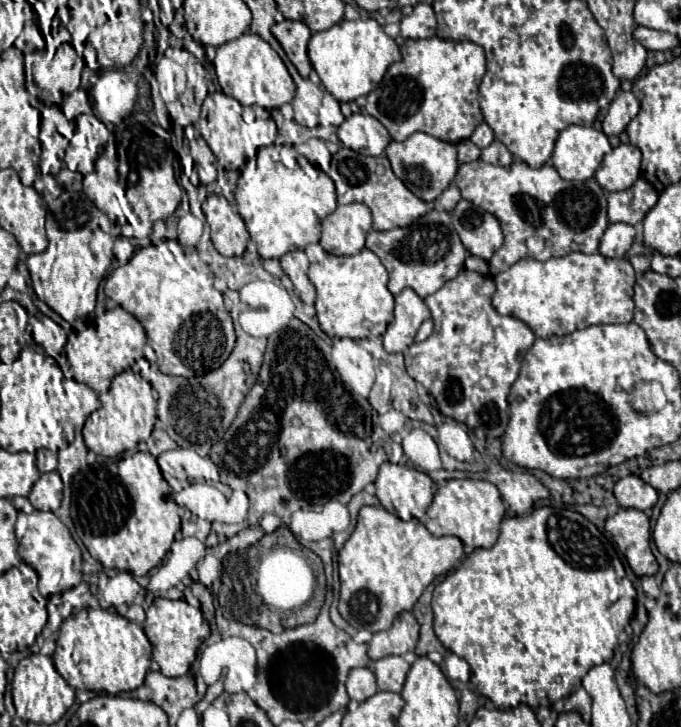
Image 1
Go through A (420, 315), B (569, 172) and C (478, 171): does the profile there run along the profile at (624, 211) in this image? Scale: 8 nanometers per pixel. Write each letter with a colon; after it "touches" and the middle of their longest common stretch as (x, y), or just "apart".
A: apart
B: apart
C: touches (606, 208)

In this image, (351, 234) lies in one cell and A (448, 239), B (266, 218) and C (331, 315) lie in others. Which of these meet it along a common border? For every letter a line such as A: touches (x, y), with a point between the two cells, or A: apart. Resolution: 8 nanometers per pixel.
A: touches (366, 237)
B: touches (323, 220)
C: touches (347, 254)

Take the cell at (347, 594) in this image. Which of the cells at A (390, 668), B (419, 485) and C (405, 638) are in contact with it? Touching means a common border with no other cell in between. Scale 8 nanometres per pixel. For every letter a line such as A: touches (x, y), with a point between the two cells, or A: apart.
A: apart
B: touches (397, 515)
C: touches (393, 621)

